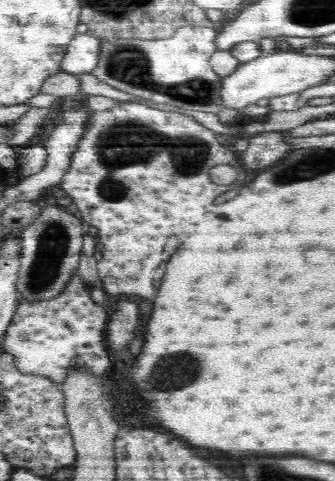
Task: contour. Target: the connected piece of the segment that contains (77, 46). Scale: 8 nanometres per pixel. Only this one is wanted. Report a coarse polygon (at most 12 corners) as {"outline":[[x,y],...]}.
{"outline":[[91,31],[67,46],[60,70],[75,76],[92,73],[101,45]]}

